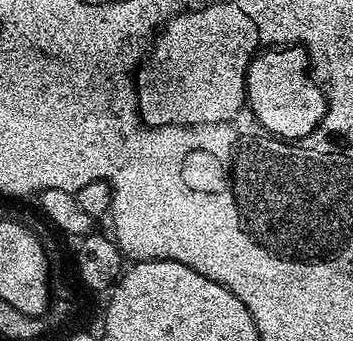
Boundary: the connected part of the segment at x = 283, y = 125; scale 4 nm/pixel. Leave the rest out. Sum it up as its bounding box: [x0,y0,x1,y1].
[246,45,327,140]

